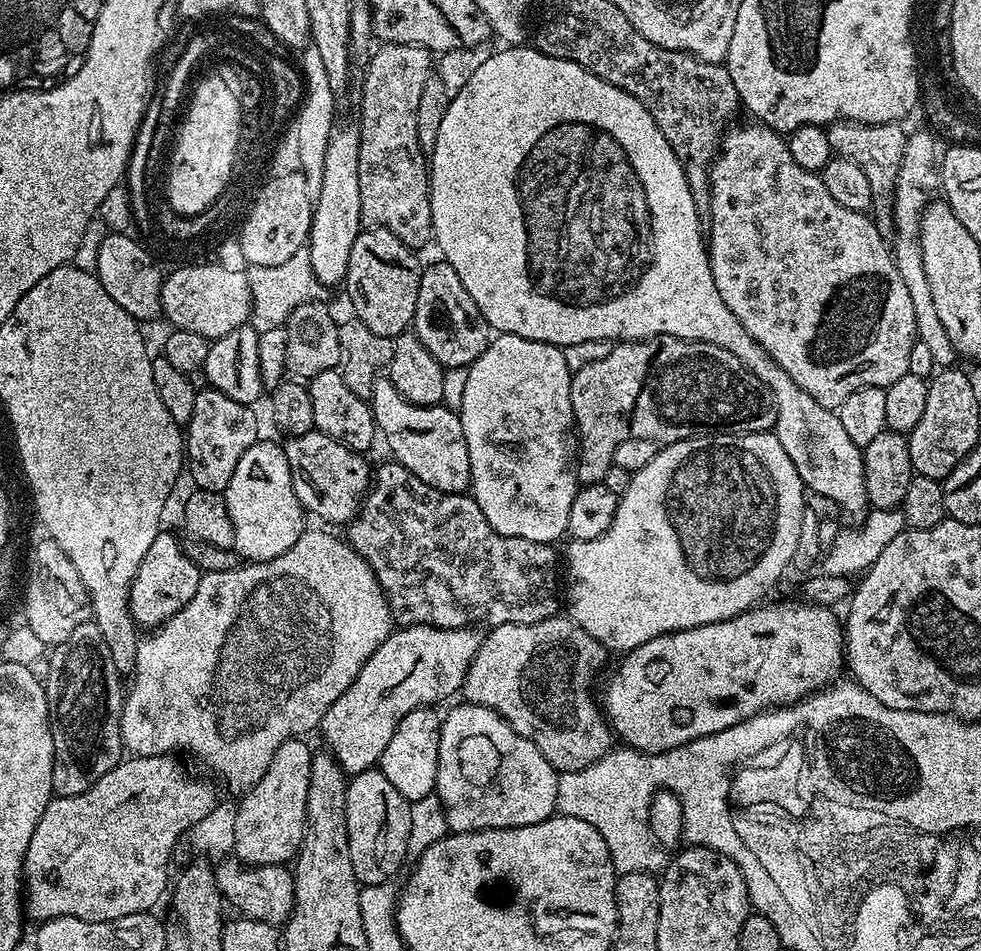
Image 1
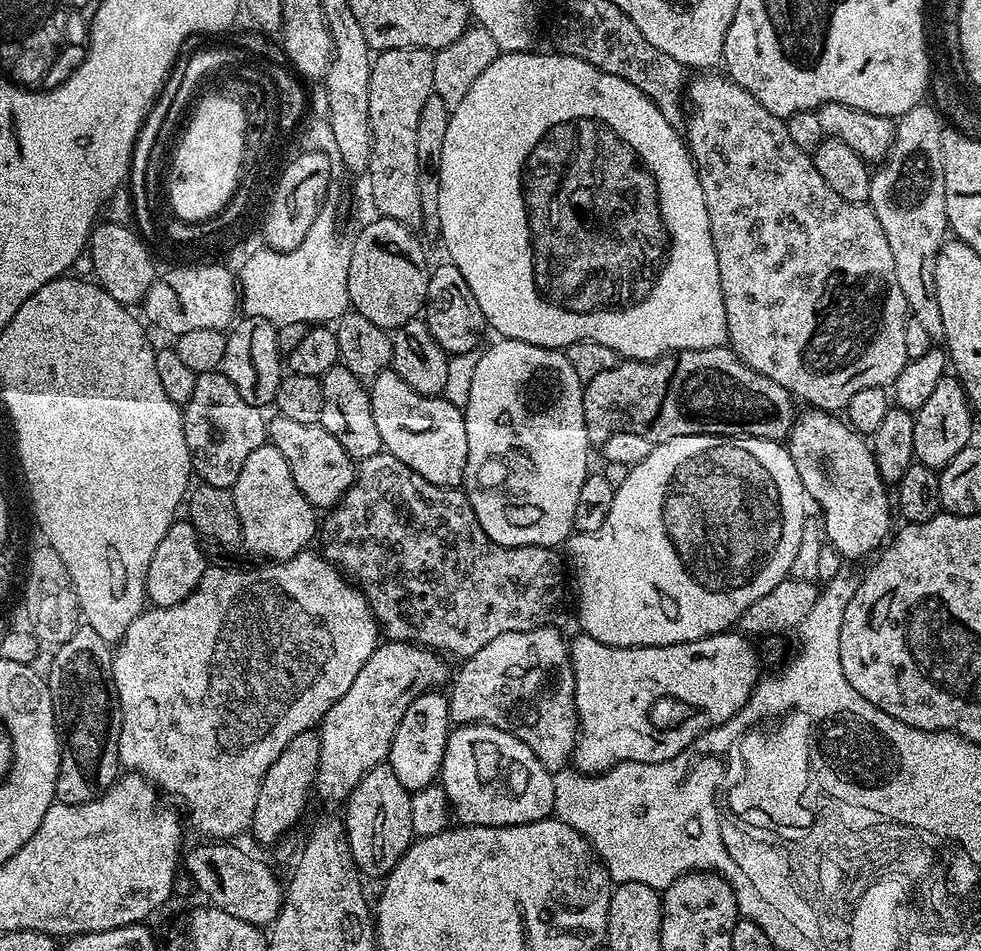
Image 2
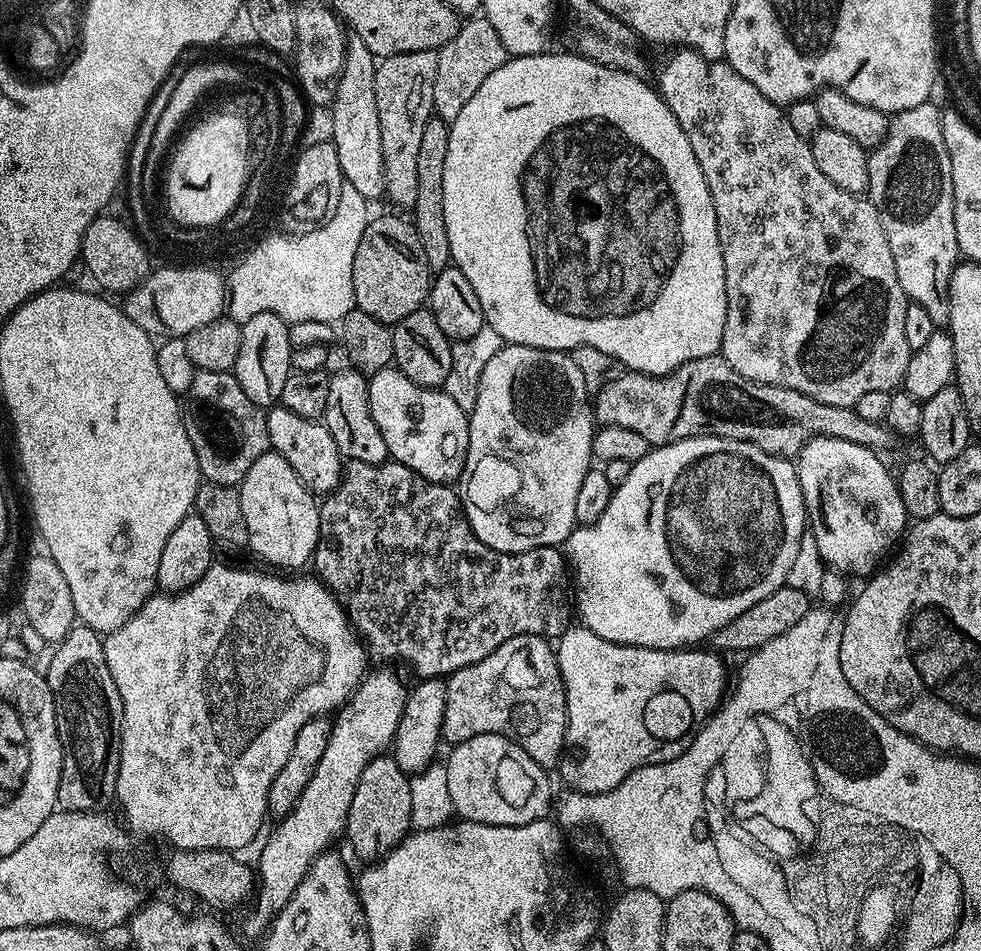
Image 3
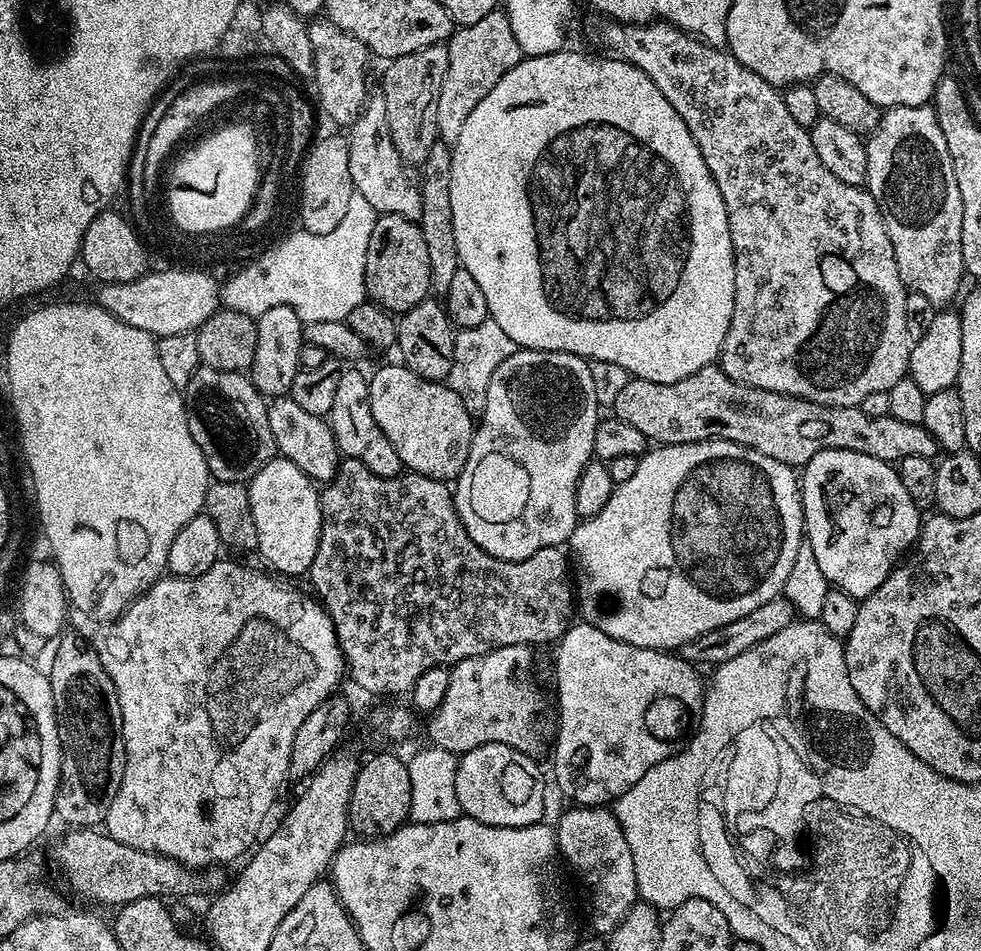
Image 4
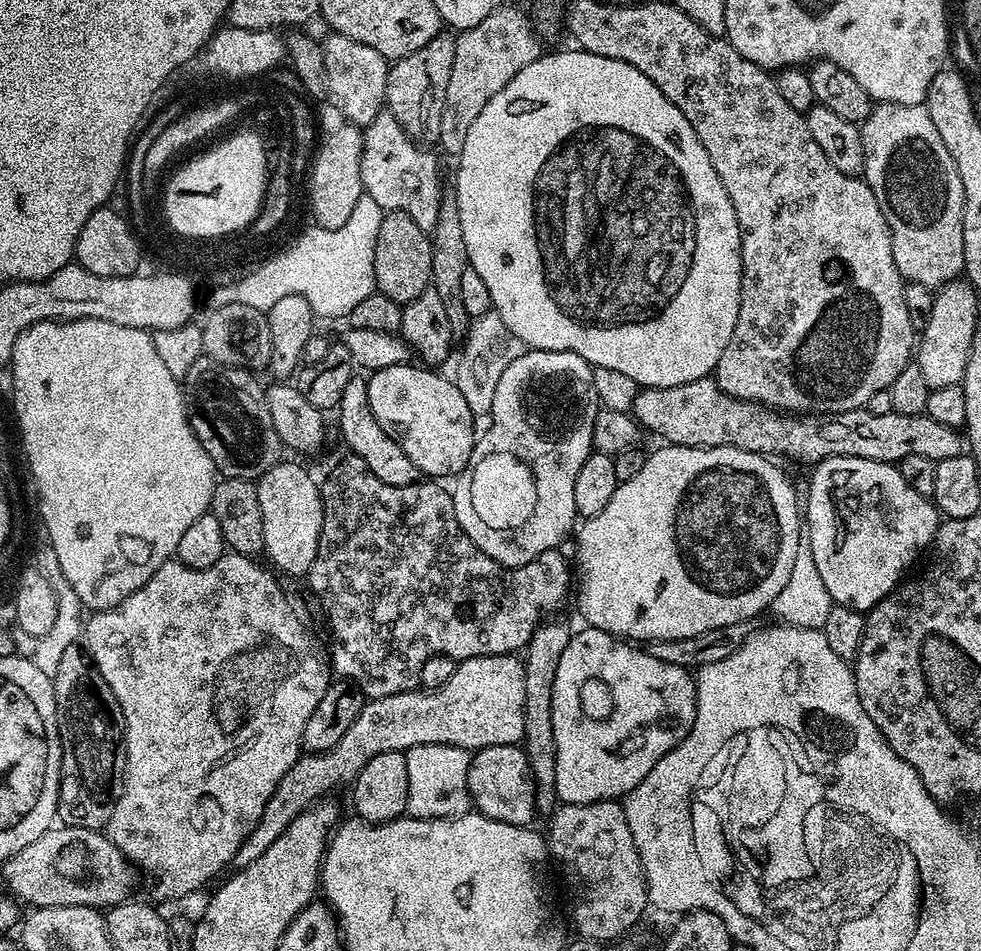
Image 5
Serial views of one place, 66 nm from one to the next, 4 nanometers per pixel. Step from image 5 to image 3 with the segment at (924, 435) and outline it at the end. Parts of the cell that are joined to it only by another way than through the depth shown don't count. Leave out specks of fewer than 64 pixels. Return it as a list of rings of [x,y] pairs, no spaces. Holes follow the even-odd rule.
[[[710,354],[706,358],[698,358],[691,360],[677,368],[675,372],[668,373],[667,376],[648,376],[645,372],[625,371],[616,381],[611,381],[604,387],[600,388],[594,396],[594,416],[601,425],[609,424],[610,426],[626,426],[626,430],[638,430],[638,434],[642,434],[642,438],[648,440],[649,445],[659,446],[662,444],[673,444],[679,440],[685,440],[691,436],[721,436],[722,438],[730,438],[731,440],[741,440],[742,442],[750,442],[754,446],[758,446],[762,450],[766,450],[775,456],[785,458],[795,458],[806,446],[806,442],[810,442],[815,436],[829,436],[830,438],[842,438],[848,442],[858,442],[858,446],[866,446],[873,450],[881,450],[880,448],[888,448],[894,441],[894,433],[891,428],[885,426],[881,422],[866,422],[866,418],[859,416],[855,407],[843,408],[842,406],[830,406],[818,402],[814,398],[810,398],[806,394],[802,394],[798,390],[790,390],[783,388],[777,384],[759,384],[758,382],[750,382],[746,378],[742,378],[742,374],[738,374],[738,370],[734,370],[734,366],[730,366],[730,362],[726,362],[724,357],[719,354]]]

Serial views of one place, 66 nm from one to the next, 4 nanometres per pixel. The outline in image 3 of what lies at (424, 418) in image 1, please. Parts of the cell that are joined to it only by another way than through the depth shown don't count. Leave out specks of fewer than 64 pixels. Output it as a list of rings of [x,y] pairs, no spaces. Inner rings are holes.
[[[395,366],[371,373],[368,389],[370,414],[374,414],[374,422],[378,430],[382,430],[382,438],[386,438],[389,457],[430,482],[455,485],[463,477],[468,463],[469,413],[464,412],[448,393],[410,382],[410,378]]]

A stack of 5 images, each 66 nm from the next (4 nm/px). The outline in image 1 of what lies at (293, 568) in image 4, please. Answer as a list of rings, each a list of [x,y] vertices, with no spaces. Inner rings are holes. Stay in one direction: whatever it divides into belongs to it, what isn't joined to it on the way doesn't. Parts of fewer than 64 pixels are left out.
[[[257,439],[256,444],[238,458],[238,466],[234,466],[234,474],[222,493],[234,526],[234,552],[245,556],[245,561],[258,564],[286,554],[306,531],[306,513],[298,502],[298,494],[294,494],[290,462],[286,462],[279,443],[264,439]]]

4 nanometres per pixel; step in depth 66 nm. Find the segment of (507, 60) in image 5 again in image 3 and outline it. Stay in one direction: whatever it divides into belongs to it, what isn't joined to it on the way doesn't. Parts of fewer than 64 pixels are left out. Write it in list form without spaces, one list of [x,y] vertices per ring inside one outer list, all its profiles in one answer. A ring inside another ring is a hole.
[[[468,18],[461,23],[460,28],[436,52],[438,58],[438,74],[434,74],[434,112],[439,119],[451,122],[462,114],[462,108],[478,91],[478,86],[498,70],[510,58],[498,30],[490,24],[487,18]]]

